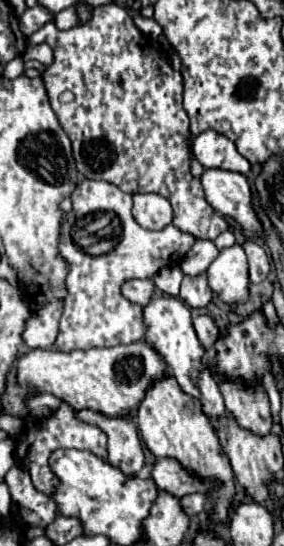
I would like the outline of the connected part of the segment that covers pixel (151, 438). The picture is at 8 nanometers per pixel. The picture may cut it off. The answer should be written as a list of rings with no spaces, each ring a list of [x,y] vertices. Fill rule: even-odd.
[[[167,374],[159,380],[153,380],[151,386],[145,392],[145,398],[137,406],[137,426],[141,432],[143,442],[157,458],[175,458],[185,468],[189,468],[193,474],[205,480],[219,480],[221,486],[215,492],[215,498],[211,502],[213,506],[213,520],[223,522],[229,516],[231,500],[235,494],[235,476],[229,466],[229,460],[225,458],[217,434],[203,412],[203,406],[197,398],[185,394],[177,380]]]

